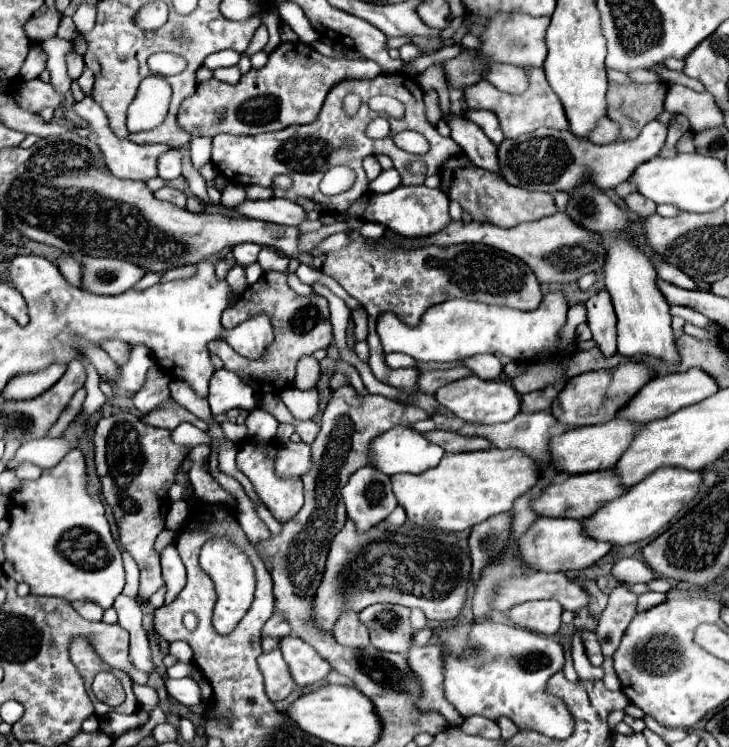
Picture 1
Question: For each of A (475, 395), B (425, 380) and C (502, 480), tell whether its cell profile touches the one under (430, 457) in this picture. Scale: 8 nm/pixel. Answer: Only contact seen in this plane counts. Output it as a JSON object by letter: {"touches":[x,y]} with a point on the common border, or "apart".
{"A":"apart","B":"apart","C":{"touches":[419,473]}}

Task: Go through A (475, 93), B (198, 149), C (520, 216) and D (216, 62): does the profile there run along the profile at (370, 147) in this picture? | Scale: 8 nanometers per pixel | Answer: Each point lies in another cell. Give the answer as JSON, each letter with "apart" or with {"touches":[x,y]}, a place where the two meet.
{"A":"apart","B":{"touches":[211,150]},"C":{"touches":[446,160]},"D":"apart"}

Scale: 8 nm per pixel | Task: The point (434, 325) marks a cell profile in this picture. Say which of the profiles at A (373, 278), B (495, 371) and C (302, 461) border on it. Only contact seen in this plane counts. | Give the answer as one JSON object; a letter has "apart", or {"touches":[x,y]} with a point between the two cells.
{"A":{"touches":[439,303]},"B":{"touches":[480,354]},"C":"apart"}

